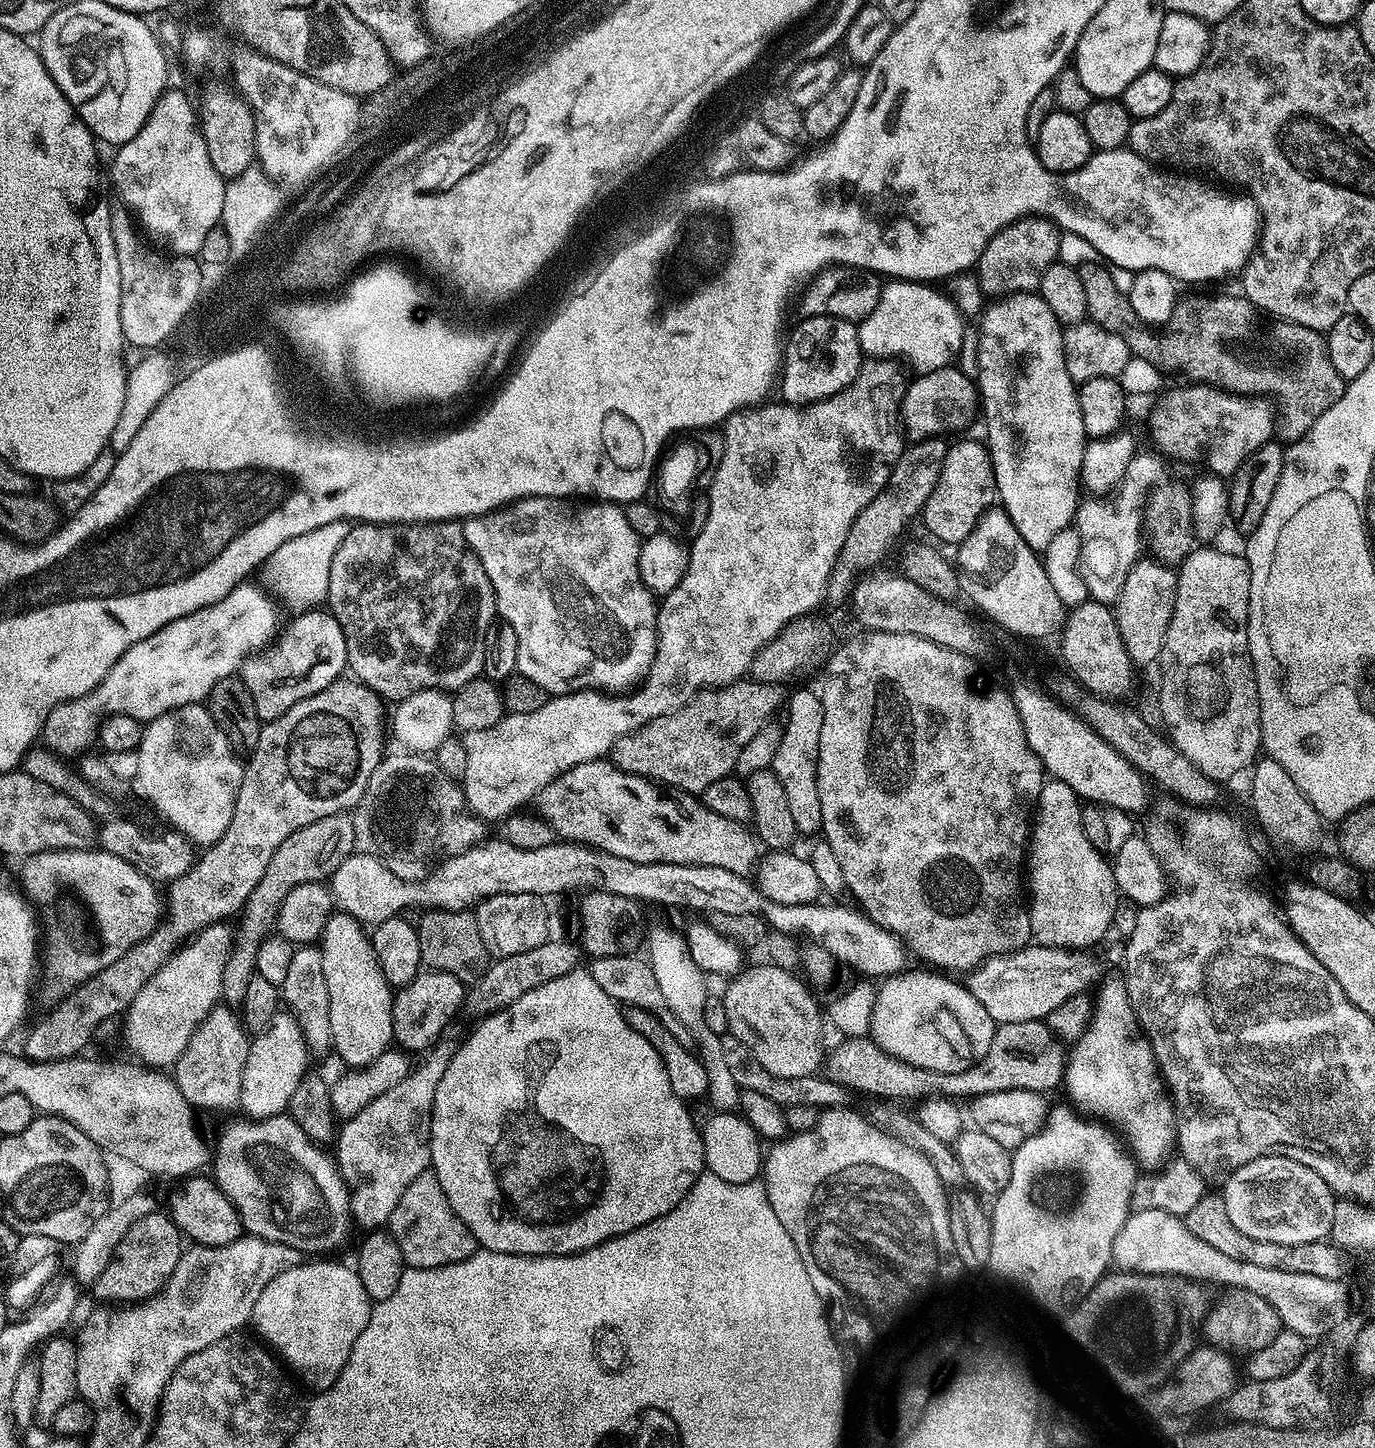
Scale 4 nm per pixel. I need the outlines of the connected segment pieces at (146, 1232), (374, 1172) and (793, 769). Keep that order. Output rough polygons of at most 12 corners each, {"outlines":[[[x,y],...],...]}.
{"outlines":[[[153,1210],[126,1230],[90,1285],[108,1306],[159,1295],[182,1251]],[[453,1022],[398,1086],[339,1125],[334,1159],[363,1230],[432,1162]],[[800,686],[786,700],[772,773],[797,833],[821,831],[822,702]]]}

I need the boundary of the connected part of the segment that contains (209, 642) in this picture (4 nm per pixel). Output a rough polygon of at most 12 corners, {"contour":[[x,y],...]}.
{"contour":[[258,585],[134,642],[43,743],[72,758],[111,713],[207,701],[277,635]]}

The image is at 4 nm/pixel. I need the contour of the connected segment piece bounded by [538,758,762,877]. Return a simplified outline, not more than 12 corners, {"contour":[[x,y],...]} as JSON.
{"contour":[[582,762],[540,792],[561,841],[751,877],[762,845],[693,793]]}

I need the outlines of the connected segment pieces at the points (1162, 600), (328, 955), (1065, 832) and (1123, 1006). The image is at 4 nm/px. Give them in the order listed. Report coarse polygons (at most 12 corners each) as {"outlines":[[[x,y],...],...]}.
{"outlines":[[[1141,558],[1115,603],[1133,665],[1159,661],[1177,569]],[[333,914],[318,941],[331,1047],[349,1069],[394,1044],[394,989],[365,925]],[[1045,779],[1026,848],[1032,934],[1088,950],[1116,916],[1082,801]],[[1120,978],[1099,985],[1063,1083],[1159,1165],[1176,1110]]]}

